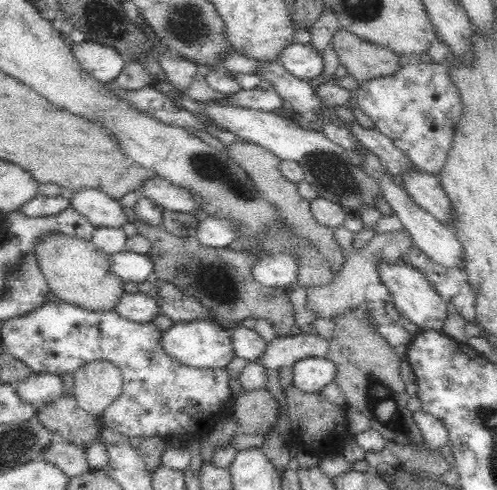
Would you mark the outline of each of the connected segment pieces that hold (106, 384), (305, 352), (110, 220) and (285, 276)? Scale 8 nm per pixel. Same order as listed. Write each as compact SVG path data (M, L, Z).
M93 360L73 372L73 395L84 411L100 416L122 392L118 366L107 360Z
M300 333L293 336L276 337L266 344L264 354L258 358L258 363L262 363L267 370L292 367L295 362L306 357L324 358L328 352L328 341L322 337L308 333Z
M96 188L71 193L70 206L95 227L122 228L129 223L119 201Z
M290 253L262 254L252 275L266 287L284 288L298 280L298 263Z

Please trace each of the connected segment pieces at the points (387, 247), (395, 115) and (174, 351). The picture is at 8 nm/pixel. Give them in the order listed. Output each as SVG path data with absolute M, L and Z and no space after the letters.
M407 231L400 232L401 237L396 239L388 233L374 235L362 248L346 252L343 268L336 274L330 284L318 285L306 289L306 310L317 312L317 317L332 319L348 309L365 306L366 289L369 285L380 283L378 264L396 264L401 262L402 256L412 248L412 235Z
M412 59L408 65L400 66L395 75L362 82L355 92L355 99L360 110L376 124L376 129L392 139L394 145L402 149L414 165L428 174L439 176L450 150L455 128L463 115L462 101L458 95L458 89L450 81L450 72L448 72L446 62L422 63L419 59Z
M190 320L190 322L174 323L174 326L162 331L160 345L168 355L186 366L210 369L225 368L235 356L230 336L231 332L223 329L214 320Z

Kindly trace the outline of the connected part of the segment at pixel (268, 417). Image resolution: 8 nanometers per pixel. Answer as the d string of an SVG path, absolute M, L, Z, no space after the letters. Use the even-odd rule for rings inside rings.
M268 388L245 391L235 396L235 404L232 407L232 418L239 426L238 432L246 435L266 435L277 424L280 414L280 404Z

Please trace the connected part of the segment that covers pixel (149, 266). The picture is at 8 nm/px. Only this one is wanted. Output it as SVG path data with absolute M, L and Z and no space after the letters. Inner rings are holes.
M124 250L107 255L107 260L111 271L124 282L138 283L153 278L153 262L148 254Z

